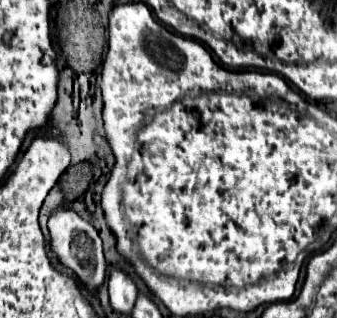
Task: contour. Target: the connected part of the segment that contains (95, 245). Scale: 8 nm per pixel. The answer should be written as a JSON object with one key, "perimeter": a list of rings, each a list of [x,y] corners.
{"perimeter":[[[60,207],[48,221],[48,229],[50,229],[50,249],[56,255],[56,259],[68,267],[70,271],[74,271],[74,275],[78,277],[78,281],[90,291],[90,293],[98,293],[98,289],[102,287],[104,279],[106,279],[106,259],[102,253],[102,239],[98,235],[98,231],[84,221],[82,217],[78,217],[74,211]]]}

